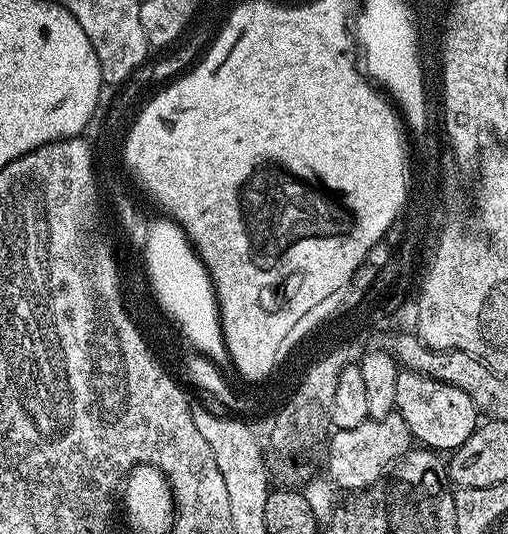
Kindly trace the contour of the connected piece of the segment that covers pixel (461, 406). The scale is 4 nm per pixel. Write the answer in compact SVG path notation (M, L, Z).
M403 370L396 376L394 409L401 420L405 420L412 439L436 452L453 452L469 440L477 425L477 411L468 394L412 370Z

